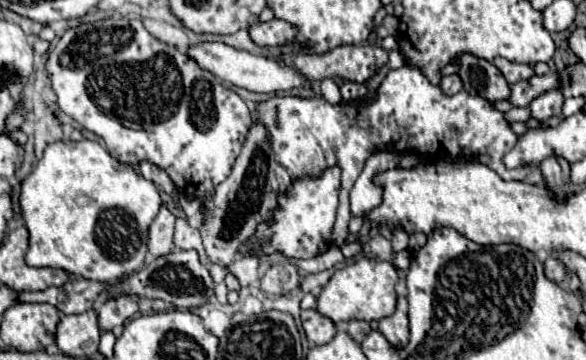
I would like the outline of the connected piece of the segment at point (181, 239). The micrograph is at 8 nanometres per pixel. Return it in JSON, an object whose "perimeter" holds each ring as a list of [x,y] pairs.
{"perimeter":[[[177,219],[177,233],[175,233],[175,245],[177,249],[197,249],[202,258],[202,263],[208,261],[203,245],[201,245],[201,235],[197,229],[193,229],[187,219]]]}

